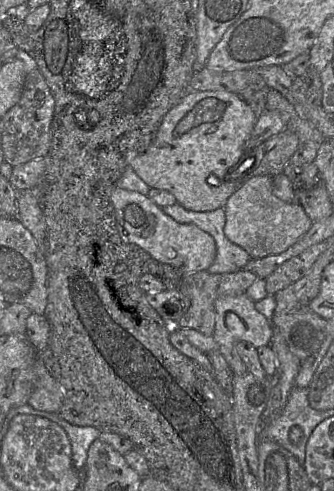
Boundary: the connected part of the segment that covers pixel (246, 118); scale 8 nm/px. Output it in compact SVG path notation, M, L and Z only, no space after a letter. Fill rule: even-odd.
M189 91L189 93L167 113L158 130L155 140L148 148L148 150L133 158L133 160L130 161L129 166L150 188L169 191L175 196L177 203L179 203L187 210L196 212L208 212L214 211L221 207L224 208L231 195L234 194L248 180L227 180L227 174L229 169L236 165L241 157L245 154L245 144L252 134L256 121L257 116L251 107L235 93L227 91ZM210 175L218 176L222 180L222 183L219 186L210 185L207 181Z

